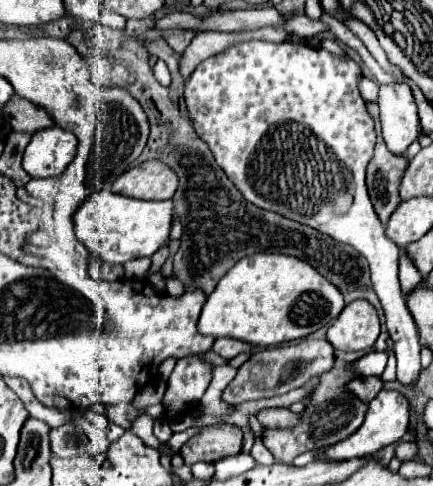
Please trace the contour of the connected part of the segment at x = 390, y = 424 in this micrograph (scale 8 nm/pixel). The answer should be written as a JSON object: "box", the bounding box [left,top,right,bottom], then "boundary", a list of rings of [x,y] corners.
{"box":[316,389,410,461],"boundary":[[[382,389],[374,401],[370,401],[370,409],[366,413],[366,421],[364,425],[354,433],[350,435],[348,439],[324,449],[320,455],[316,455],[316,459],[328,459],[328,461],[348,461],[348,459],[356,459],[356,457],[366,457],[366,455],[376,455],[380,449],[384,449],[386,445],[392,445],[392,443],[398,443],[404,433],[408,431],[408,421],[410,421],[410,415],[408,415],[408,399],[400,393],[400,391],[388,391],[388,389]]]}

